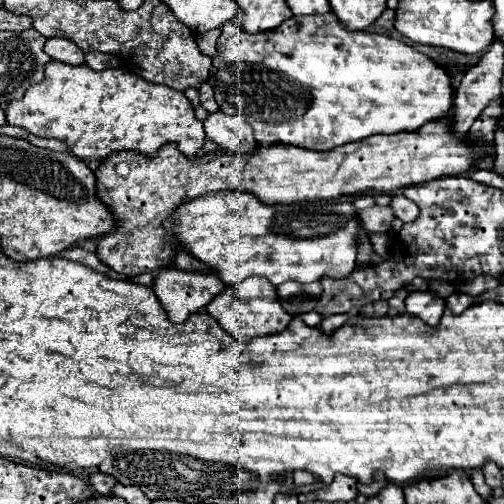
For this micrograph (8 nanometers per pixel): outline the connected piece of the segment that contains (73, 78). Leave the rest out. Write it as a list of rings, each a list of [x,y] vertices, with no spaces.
[[[51,60],[45,68],[45,80],[41,84],[31,86],[21,100],[13,100],[7,106],[7,124],[21,126],[27,132],[41,138],[57,138],[67,142],[69,150],[85,160],[85,158],[105,158],[117,150],[137,150],[143,154],[155,154],[159,146],[167,142],[179,144],[179,150],[187,156],[195,156],[203,142],[203,122],[195,118],[195,110],[183,92],[173,90],[165,84],[149,82],[131,70],[91,70],[87,64],[69,66],[65,62]]]

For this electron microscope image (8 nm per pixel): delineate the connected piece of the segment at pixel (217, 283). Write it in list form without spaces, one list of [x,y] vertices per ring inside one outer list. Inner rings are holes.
[[[161,270],[155,276],[155,294],[163,304],[171,322],[183,322],[191,312],[203,310],[217,294],[225,290],[225,282],[215,270],[187,272]]]

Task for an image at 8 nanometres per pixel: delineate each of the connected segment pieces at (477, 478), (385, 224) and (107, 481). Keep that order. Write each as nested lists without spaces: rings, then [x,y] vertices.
[[[473,472],[473,474],[471,474],[471,480],[473,480],[475,490],[477,490],[483,498],[489,498],[489,496],[491,496],[491,488],[485,484],[485,478],[483,478],[481,472]]]
[[[373,206],[373,208],[359,212],[359,218],[363,220],[363,228],[367,228],[367,232],[385,234],[391,230],[395,214],[391,206]]]
[[[93,474],[89,478],[89,482],[95,488],[95,492],[101,494],[101,496],[111,496],[113,494],[113,486],[117,484],[115,478],[113,476],[107,476],[107,474]]]

